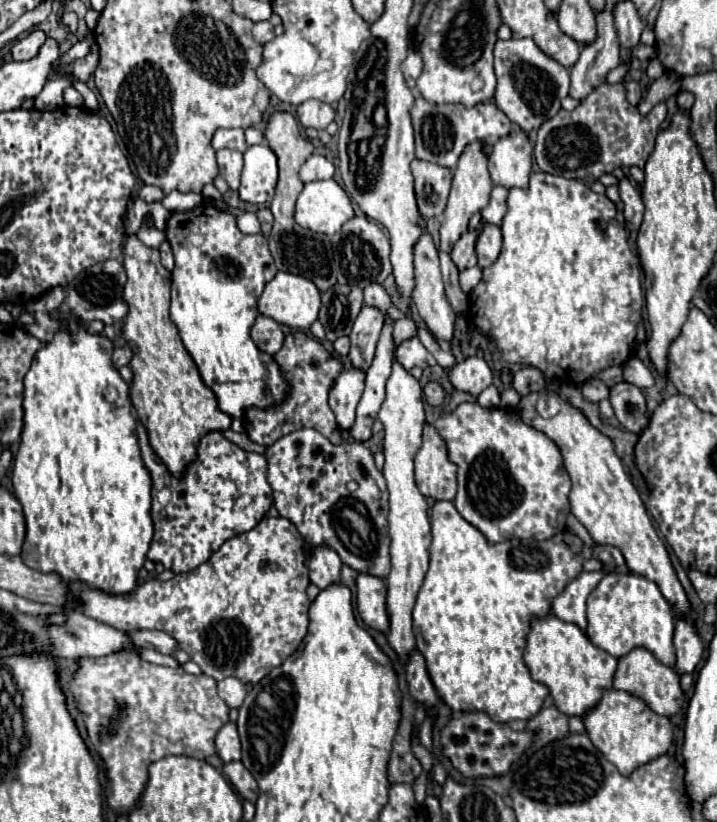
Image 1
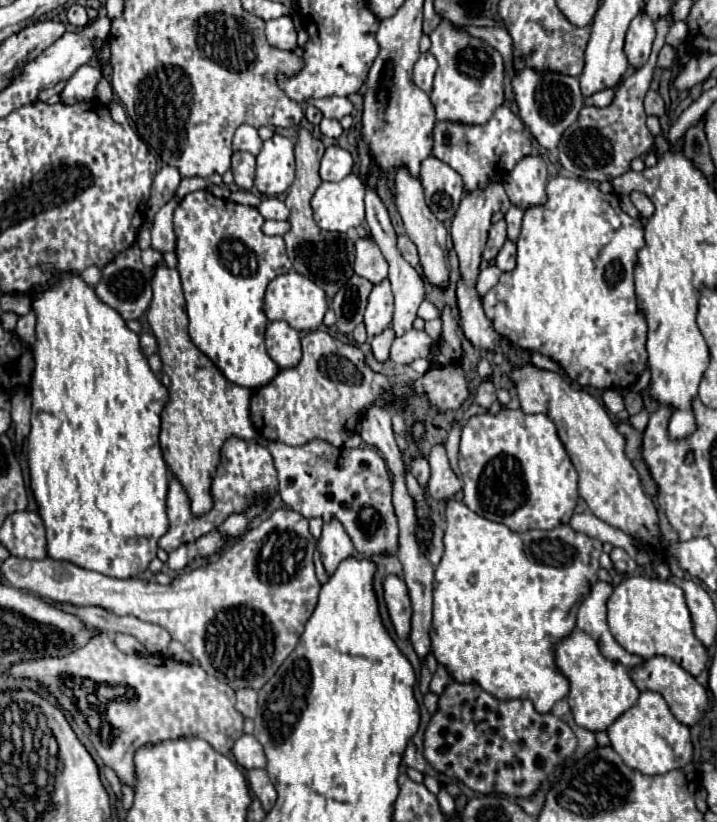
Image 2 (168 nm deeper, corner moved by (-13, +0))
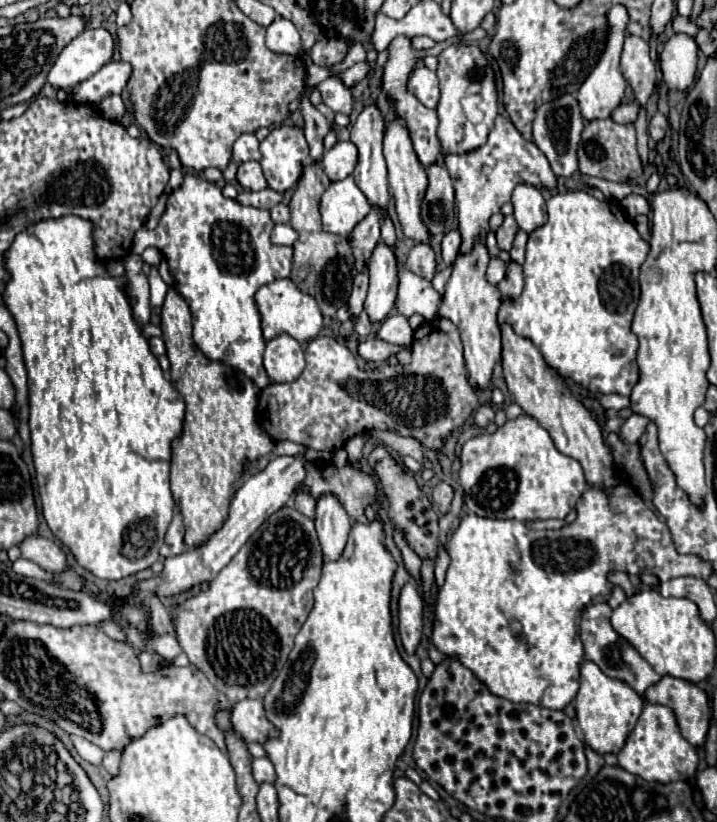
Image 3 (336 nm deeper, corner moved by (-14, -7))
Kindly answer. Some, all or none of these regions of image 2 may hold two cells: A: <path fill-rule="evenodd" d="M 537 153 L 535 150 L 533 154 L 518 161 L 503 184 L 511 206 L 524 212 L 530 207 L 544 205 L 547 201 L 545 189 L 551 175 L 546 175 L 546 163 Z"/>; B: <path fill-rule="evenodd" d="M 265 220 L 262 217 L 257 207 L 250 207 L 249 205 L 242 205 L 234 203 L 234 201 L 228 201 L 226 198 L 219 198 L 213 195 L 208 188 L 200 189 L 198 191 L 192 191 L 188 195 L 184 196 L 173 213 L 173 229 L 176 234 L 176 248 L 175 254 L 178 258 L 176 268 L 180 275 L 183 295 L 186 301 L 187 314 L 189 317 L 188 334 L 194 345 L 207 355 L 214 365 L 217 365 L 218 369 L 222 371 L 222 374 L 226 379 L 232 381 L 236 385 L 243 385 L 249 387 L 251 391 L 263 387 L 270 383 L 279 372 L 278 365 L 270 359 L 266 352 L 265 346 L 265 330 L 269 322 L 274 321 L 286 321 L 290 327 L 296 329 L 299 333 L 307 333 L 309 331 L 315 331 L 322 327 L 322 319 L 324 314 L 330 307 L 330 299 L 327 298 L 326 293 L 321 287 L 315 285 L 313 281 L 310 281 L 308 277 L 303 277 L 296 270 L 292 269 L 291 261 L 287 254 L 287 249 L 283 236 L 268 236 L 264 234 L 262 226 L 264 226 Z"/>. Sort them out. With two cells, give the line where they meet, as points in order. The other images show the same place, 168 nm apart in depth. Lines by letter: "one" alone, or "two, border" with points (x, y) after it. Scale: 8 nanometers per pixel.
A: one
B: two, border (292, 269), (277, 275), (265, 287), (263, 312), (269, 321)

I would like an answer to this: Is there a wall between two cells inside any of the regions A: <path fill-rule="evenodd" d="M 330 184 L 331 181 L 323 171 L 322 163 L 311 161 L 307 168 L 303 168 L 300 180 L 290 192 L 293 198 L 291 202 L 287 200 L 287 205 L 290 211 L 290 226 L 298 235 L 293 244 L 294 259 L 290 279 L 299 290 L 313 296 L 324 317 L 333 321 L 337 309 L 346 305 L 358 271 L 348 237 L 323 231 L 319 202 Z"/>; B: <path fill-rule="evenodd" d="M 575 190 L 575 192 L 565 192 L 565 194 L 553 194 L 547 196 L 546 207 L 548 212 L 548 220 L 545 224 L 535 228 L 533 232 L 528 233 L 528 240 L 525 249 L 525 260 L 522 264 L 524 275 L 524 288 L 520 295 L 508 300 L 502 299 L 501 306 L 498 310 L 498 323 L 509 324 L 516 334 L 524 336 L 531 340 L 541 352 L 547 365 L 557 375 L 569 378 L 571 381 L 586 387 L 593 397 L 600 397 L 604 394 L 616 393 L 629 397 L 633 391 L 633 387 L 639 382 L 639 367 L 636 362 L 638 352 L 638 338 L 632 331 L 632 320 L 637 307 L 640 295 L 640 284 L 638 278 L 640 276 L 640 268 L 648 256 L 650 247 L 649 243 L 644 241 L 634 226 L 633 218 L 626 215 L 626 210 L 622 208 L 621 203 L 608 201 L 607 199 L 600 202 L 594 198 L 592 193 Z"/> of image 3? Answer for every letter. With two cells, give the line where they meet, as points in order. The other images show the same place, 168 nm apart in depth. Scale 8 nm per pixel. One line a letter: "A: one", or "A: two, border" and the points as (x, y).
A: one
B: one

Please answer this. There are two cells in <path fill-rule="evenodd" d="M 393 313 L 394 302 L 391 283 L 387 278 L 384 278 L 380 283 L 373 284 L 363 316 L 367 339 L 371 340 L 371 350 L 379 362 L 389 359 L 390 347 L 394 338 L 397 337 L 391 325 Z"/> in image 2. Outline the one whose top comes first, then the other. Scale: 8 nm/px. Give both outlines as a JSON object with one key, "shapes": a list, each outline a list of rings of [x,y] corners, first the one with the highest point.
{"shapes":[[[[384,278],[380,283],[373,284],[368,297],[366,311],[363,316],[363,325],[367,329],[367,339],[378,336],[378,333],[389,328],[394,313],[393,291],[391,283]]],[[[391,324],[389,328],[378,333],[378,336],[372,337],[371,350],[373,351],[376,360],[383,362],[384,360],[389,359],[390,347],[392,346],[395,337],[397,336],[395,335]]]]}

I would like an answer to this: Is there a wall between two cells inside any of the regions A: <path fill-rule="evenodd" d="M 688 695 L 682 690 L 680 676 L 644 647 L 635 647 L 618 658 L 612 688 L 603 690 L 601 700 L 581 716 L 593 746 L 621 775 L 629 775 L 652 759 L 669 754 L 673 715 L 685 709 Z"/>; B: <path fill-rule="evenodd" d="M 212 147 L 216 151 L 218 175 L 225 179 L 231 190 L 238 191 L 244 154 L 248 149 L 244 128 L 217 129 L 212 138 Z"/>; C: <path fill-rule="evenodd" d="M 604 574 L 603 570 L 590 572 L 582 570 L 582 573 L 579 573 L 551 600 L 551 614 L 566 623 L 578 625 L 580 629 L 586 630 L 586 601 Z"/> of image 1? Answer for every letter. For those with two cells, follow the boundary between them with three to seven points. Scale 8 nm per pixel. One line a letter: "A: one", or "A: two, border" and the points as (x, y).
A: two, border (612, 688), (625, 690), (637, 696), (653, 710), (671, 719)
B: two, border (216, 152), (219, 148), (228, 147), (236, 148), (244, 153)
C: one

